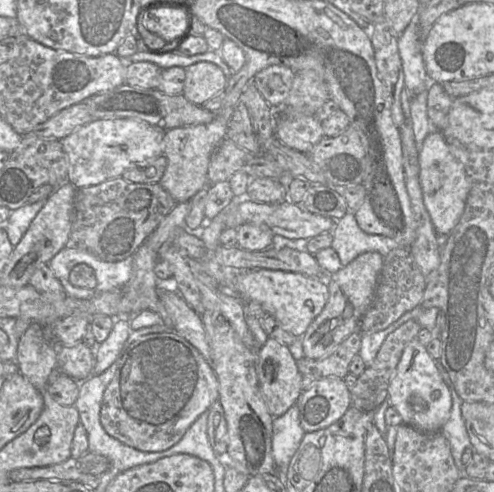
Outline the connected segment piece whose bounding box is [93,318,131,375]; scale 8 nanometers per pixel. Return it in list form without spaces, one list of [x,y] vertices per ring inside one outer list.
[[[115,318],[109,336],[94,348],[95,366],[93,374],[101,374],[120,357],[125,342],[131,332],[130,322],[126,318]]]

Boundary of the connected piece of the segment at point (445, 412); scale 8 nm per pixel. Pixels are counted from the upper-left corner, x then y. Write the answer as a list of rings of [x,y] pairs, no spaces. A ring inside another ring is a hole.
[[[415,338],[408,343],[388,387],[388,402],[402,417],[403,424],[426,433],[440,432],[450,417],[452,396],[426,347]]]

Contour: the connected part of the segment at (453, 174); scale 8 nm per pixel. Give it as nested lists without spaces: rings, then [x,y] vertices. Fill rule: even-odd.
[[[432,131],[425,138],[419,151],[419,180],[424,205],[437,234],[448,235],[459,222],[470,191],[470,182],[463,165],[450,152],[443,133]]]

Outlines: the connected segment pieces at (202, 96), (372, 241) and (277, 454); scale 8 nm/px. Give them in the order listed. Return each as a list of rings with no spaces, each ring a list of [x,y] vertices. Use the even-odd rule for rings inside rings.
[[[198,62],[184,69],[185,82],[182,95],[196,105],[203,106],[227,85],[227,76],[214,63]]]
[[[351,210],[335,222],[332,235],[331,248],[337,252],[343,266],[365,252],[376,251],[385,257],[391,250],[401,247],[389,237],[363,231]]]
[[[296,403],[283,415],[274,417],[272,452],[278,476],[286,474],[305,433],[300,425],[299,408]]]

